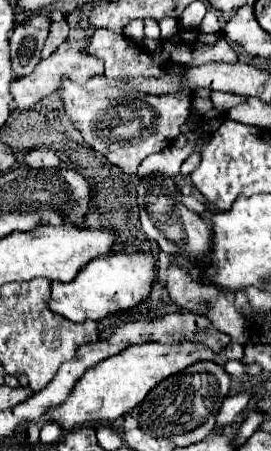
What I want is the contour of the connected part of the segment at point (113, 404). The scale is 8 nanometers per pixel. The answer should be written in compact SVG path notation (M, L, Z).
M146 342L146 344L134 344L128 346L122 354L114 354L108 360L102 360L98 366L90 368L74 386L72 394L66 402L52 408L48 418L58 420L64 430L70 430L74 426L82 426L92 420L116 420L124 414L128 414L132 408L136 408L148 392L158 386L162 380L166 380L172 374L182 372L184 368L192 366L194 362L216 362L224 368L228 360L240 360L244 356L244 348L236 342L232 342L222 352L214 354L204 344L194 342L180 342L180 344L158 344L158 342Z

